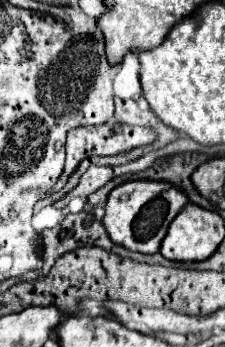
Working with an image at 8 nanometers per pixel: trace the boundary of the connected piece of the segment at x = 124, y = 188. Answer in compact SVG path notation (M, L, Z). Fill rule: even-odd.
M128 180L116 186L106 202L104 226L108 236L134 252L154 254L160 250L160 242L166 236L170 222L188 204L188 196L180 186L164 180Z

